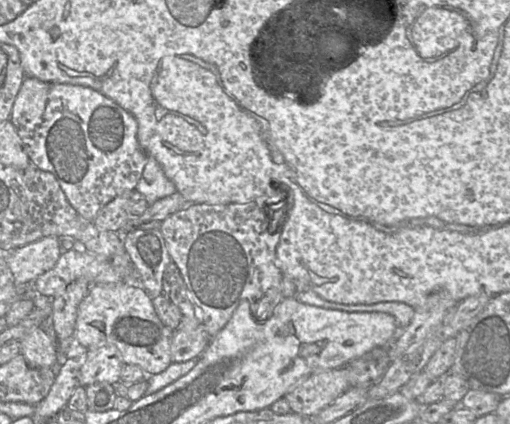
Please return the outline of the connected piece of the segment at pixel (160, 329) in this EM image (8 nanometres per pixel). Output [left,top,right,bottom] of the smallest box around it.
[74,284,173,376]

